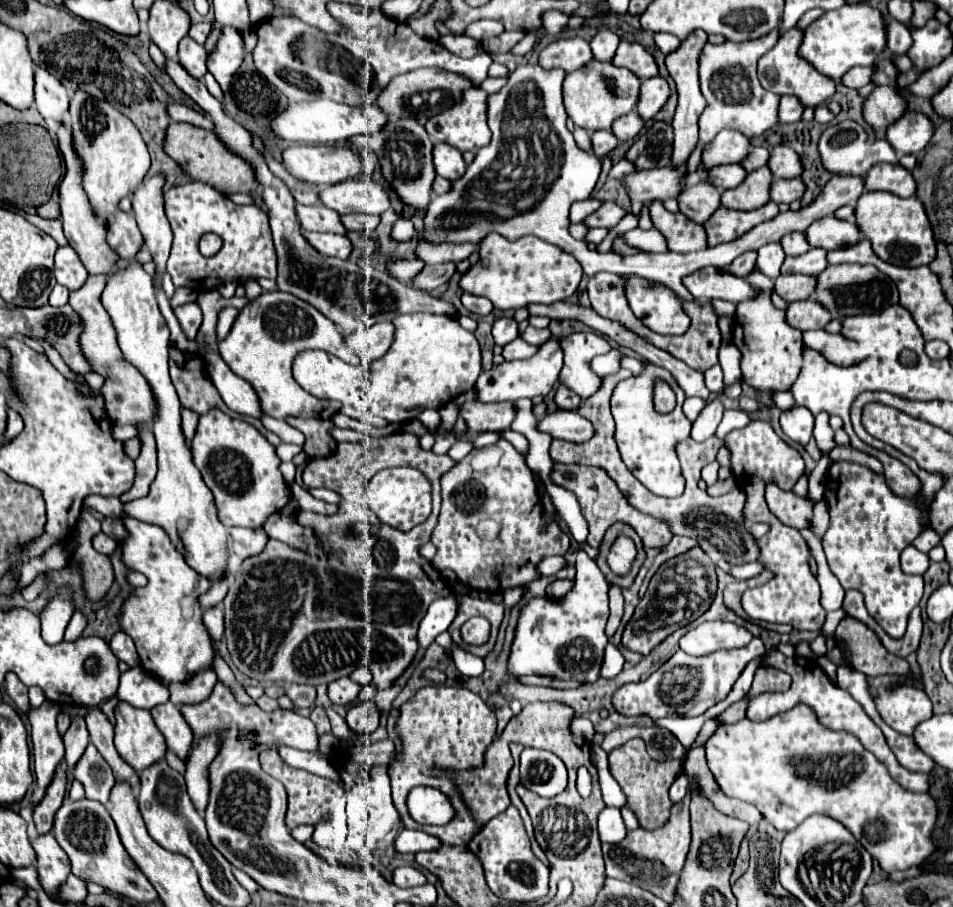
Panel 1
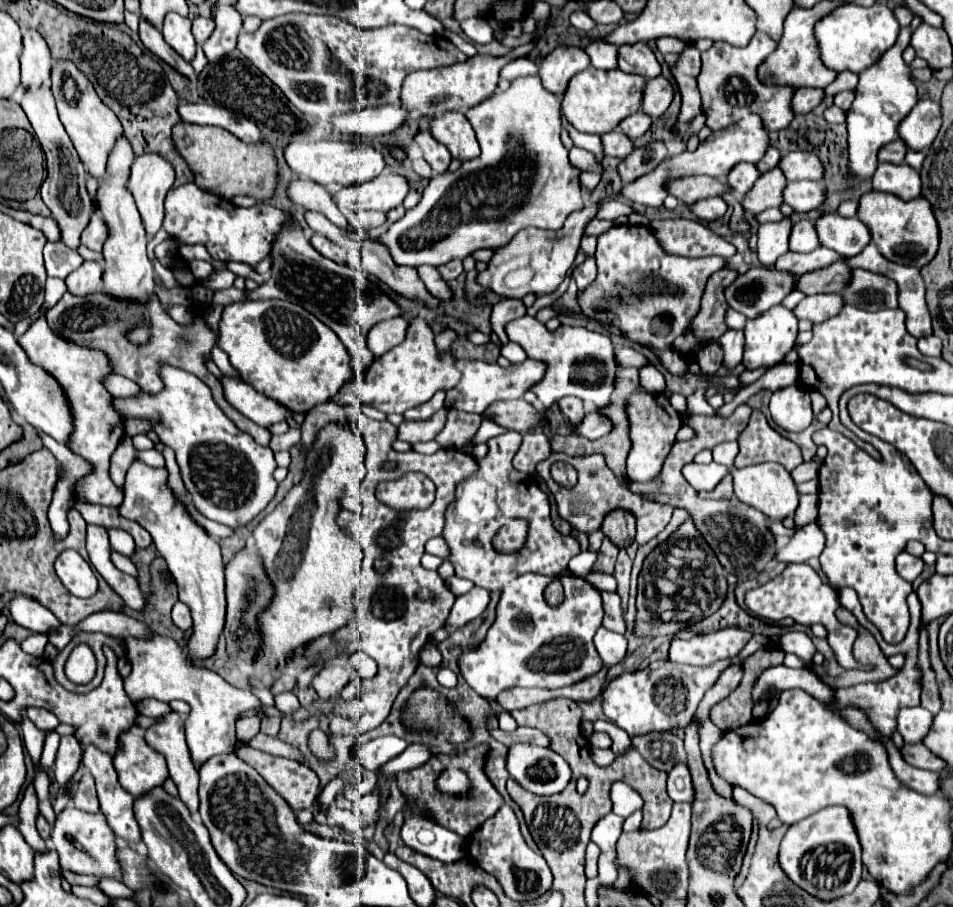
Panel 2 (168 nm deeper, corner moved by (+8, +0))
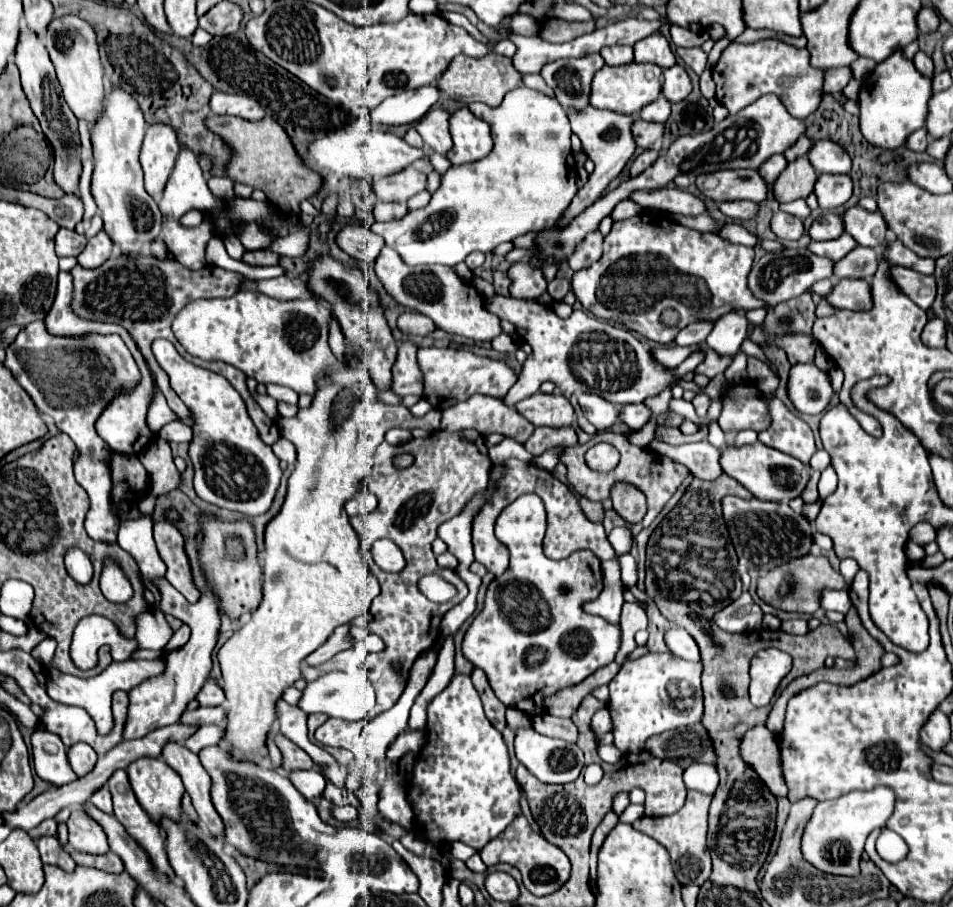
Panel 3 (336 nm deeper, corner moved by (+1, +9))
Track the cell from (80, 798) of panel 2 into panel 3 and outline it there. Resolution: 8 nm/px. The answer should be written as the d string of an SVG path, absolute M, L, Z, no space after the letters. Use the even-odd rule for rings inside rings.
M104 785L104 789L98 789L98 793L94 793L94 795L90 797L90 801L92 801L92 805L96 805L100 811L112 813L112 797L110 797L110 791L106 789L106 785Z

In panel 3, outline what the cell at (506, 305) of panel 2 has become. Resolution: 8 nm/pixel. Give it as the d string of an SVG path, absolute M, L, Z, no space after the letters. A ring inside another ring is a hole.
M514 263L508 269L510 297L524 301L538 301L546 291L546 281L540 269L530 269L530 263Z

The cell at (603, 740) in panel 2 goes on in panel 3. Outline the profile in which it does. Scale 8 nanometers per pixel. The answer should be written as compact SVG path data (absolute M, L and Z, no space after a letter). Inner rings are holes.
M646 653L626 661L610 681L608 711L612 719L614 745L622 751L642 751L648 737L654 733L692 725L702 719L702 665L666 653Z

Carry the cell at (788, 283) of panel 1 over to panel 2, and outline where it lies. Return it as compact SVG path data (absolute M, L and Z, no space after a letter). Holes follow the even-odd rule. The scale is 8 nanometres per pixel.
M837 260L835 264L813 270L809 274L803 274L797 278L797 290L805 294L821 294L821 292L841 292L843 286L851 280L851 268L843 260Z

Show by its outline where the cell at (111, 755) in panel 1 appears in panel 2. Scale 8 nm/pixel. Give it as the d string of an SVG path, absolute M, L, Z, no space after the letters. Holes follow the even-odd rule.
M87 746L83 764L95 778L101 812L105 814L107 824L111 826L115 836L123 838L129 844L141 842L141 830L133 812L133 798L119 786L111 756L99 752L93 746Z

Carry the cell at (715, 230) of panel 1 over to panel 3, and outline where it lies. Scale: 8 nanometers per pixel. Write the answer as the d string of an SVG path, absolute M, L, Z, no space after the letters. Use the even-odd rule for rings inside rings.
M798 199L798 201L792 201L792 203L784 203L784 205L780 205L780 211L790 213L790 215L800 217L800 219L806 219L810 215L810 209L808 209L804 199Z

